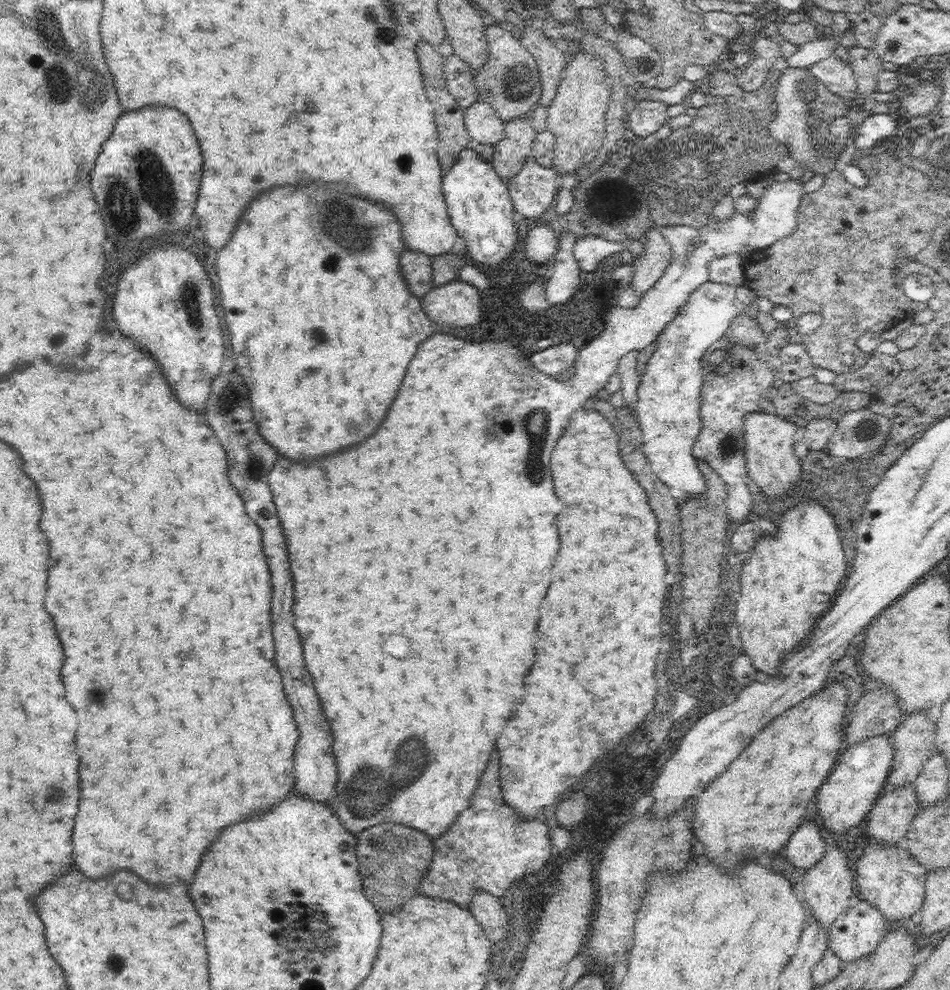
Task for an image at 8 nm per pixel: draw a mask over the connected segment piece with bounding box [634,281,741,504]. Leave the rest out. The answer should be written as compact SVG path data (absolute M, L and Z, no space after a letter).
M707 281L691 293L678 311L678 316L667 325L657 338L654 354L648 359L646 372L641 375L641 381L637 390L635 414L638 426L642 431L644 454L652 472L668 486L674 500L683 504L691 496L704 496L706 493L706 480L699 469L697 458L694 458L692 447L701 431L699 417L701 390L704 384L702 368L702 356L711 344L720 341L725 330L730 326L731 320L741 312L732 304L736 300L736 288L732 285Z

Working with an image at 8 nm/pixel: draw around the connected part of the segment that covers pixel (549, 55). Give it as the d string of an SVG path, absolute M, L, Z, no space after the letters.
M528 20L528 27L524 29L520 38L521 44L534 57L541 77L540 104L549 107L557 95L560 76L567 61L567 54L560 53L546 36L542 28L534 28L533 20Z

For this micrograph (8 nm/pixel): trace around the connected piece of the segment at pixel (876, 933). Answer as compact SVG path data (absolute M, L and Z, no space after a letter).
M858 895L849 911L834 921L831 950L842 965L864 959L877 949L885 929L882 913Z

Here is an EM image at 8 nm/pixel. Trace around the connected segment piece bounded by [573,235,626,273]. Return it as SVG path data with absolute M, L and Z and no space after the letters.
M596 235L578 237L573 248L575 259L578 261L579 269L584 273L593 272L598 264L614 252L625 250L624 242L608 241Z

